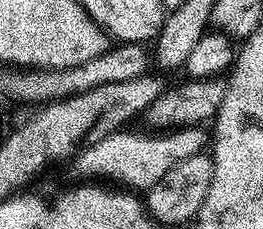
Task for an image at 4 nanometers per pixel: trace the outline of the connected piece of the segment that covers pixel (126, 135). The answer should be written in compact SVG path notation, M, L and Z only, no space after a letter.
M127 126L108 134L108 138L100 138L100 142L86 144L77 153L78 168L84 175L81 177L112 176L127 189L149 190L168 174L168 170L172 170L172 166L176 166L176 162L199 155L205 149L202 147L208 144L208 132L202 126L174 126L169 130L150 130L152 132L133 132L132 129Z

